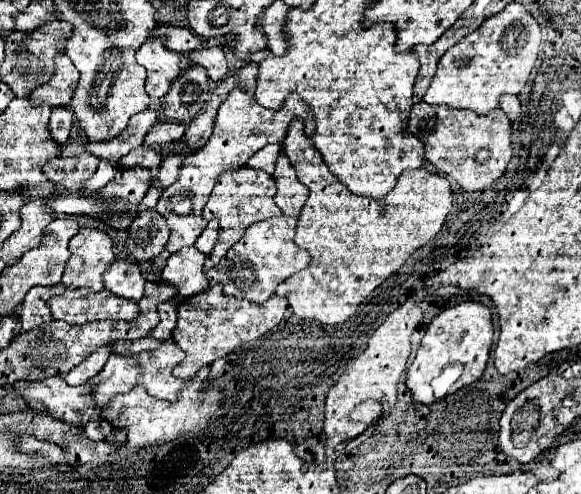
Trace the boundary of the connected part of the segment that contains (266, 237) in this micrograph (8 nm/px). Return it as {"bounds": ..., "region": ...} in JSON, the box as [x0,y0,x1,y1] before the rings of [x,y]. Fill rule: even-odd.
{"bounds":[207,214,311,302],"region":[[[285,214],[251,224],[243,234],[243,238],[229,248],[223,260],[207,272],[211,284],[215,282],[223,284],[225,296],[247,298],[249,302],[265,302],[269,296],[275,294],[275,288],[281,282],[285,282],[289,276],[309,266],[311,260],[309,252],[295,246],[293,242],[295,226],[297,218]]]}

